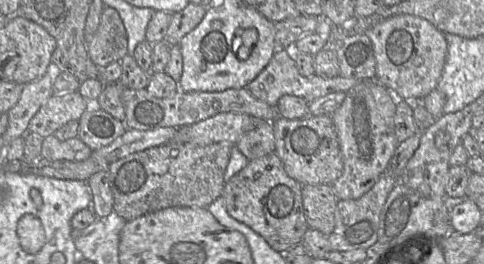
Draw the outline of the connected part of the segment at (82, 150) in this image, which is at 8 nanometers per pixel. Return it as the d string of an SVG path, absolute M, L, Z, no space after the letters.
M50 135L43 138L40 158L50 161L81 162L89 159L92 152L78 137L61 141L55 135Z

